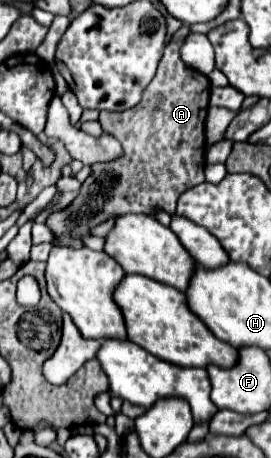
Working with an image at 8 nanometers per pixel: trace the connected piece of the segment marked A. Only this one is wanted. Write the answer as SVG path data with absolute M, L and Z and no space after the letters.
M182 25L172 35L158 71L142 91L138 105L124 111L100 111L102 129L120 139L122 155L108 163L92 165L92 173L82 183L76 199L66 209L56 209L48 215L46 225L54 235L54 247L82 249L82 237L90 235L92 227L112 215L144 213L146 201L152 201L154 207L162 207L166 213L174 213L178 197L204 181L204 111L208 115L210 81L180 57L180 47L188 35L188 25Z

